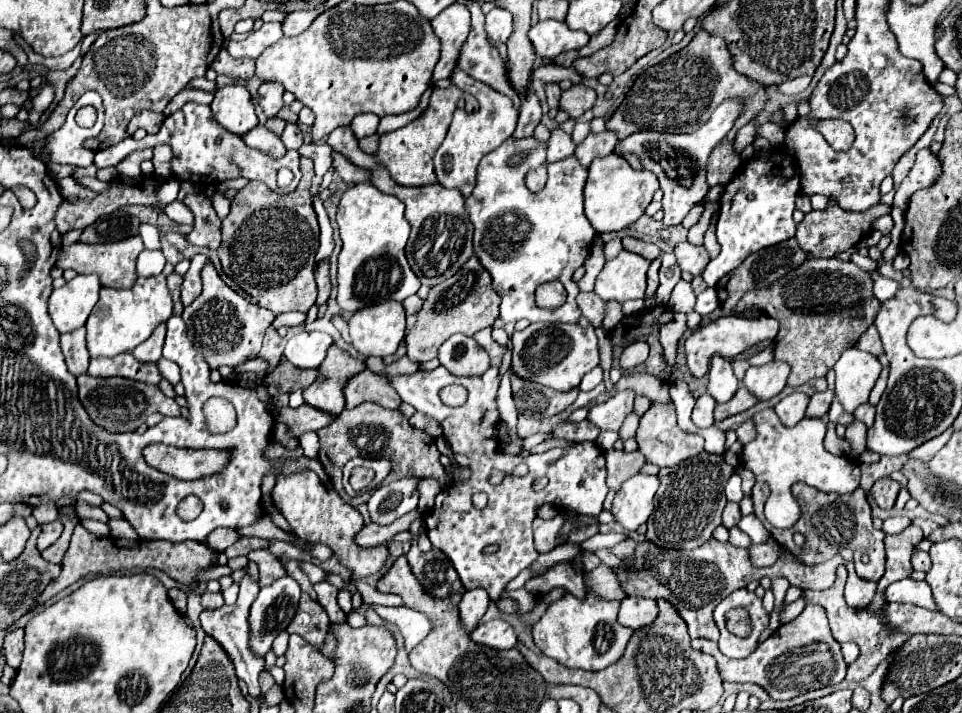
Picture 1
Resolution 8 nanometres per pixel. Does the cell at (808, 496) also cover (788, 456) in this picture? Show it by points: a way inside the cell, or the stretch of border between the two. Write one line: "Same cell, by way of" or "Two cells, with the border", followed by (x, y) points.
Two cells, with the border (791, 492), (791, 488), (797, 482), (804, 482), (806, 485), (815, 487), (824, 493), (846, 494), (859, 488)

